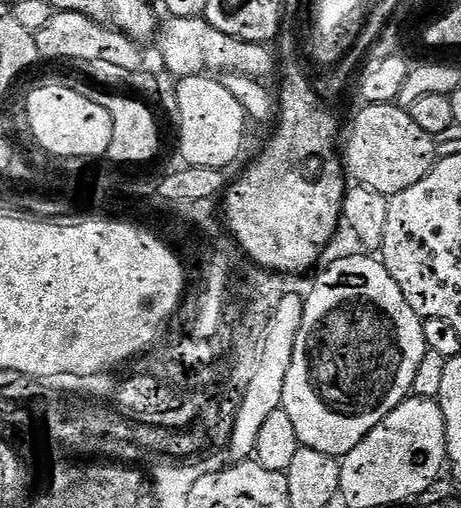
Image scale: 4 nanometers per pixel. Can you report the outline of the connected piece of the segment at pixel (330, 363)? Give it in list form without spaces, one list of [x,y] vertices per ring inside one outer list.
[[[361,255],[365,256],[345,256],[342,260],[335,261],[326,272],[318,274],[317,281],[314,282],[309,296],[307,292],[304,297],[303,318],[299,322],[299,330],[293,343],[290,369],[287,370],[286,381],[283,382],[282,390],[281,407],[284,408],[287,418],[291,418],[291,423],[295,426],[298,445],[311,450],[319,450],[323,454],[338,458],[344,458],[348,452],[355,450],[355,446],[359,446],[359,442],[363,442],[363,438],[367,433],[375,426],[379,426],[379,422],[383,422],[383,418],[387,418],[387,414],[391,414],[391,410],[395,410],[400,406],[412,393],[415,370],[419,370],[419,362],[423,362],[427,351],[425,339],[423,338],[422,317],[417,316],[415,310],[411,310],[407,298],[403,298],[403,294],[395,282],[395,278],[391,278],[391,274],[385,269],[380,259],[373,257],[372,260],[369,257],[372,255]]]

